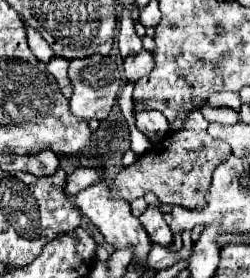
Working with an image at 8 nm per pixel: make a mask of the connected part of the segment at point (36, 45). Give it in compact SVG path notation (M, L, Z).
M26 27L26 39L30 45L30 51L44 63L48 63L52 59L52 49L48 49L48 43L40 37L40 33L36 33L36 29Z

